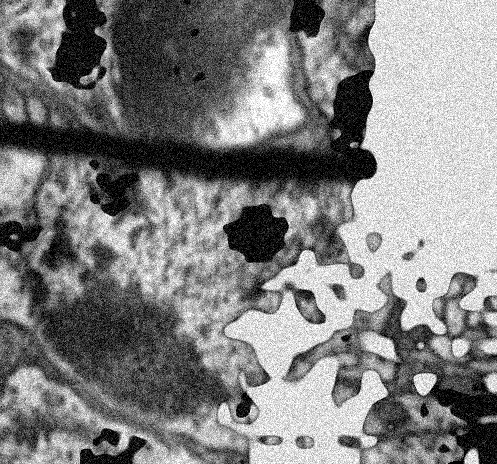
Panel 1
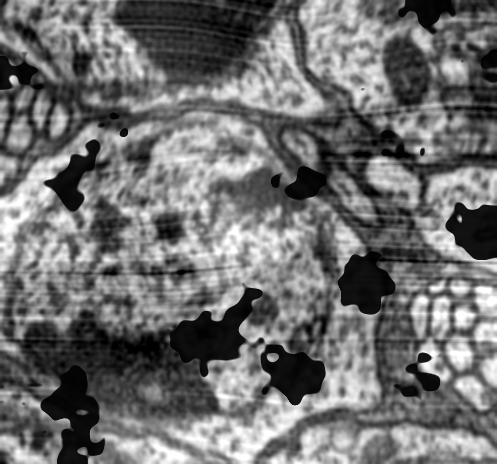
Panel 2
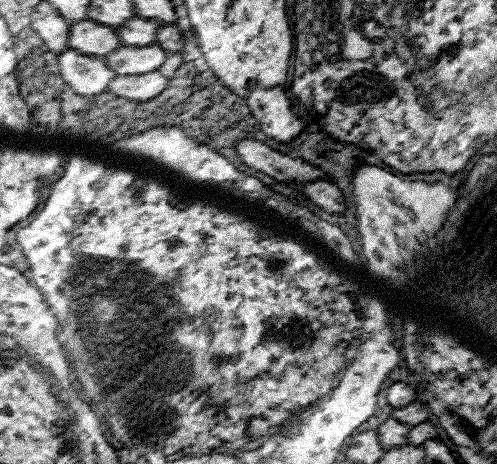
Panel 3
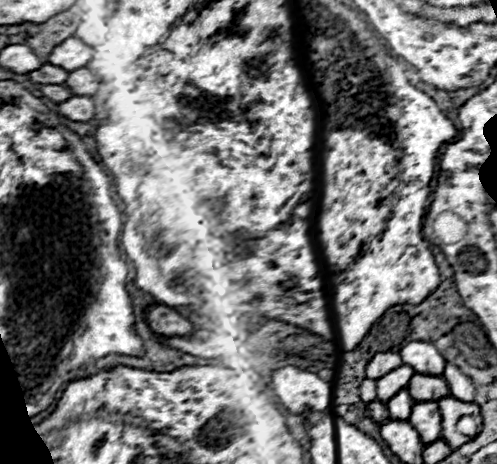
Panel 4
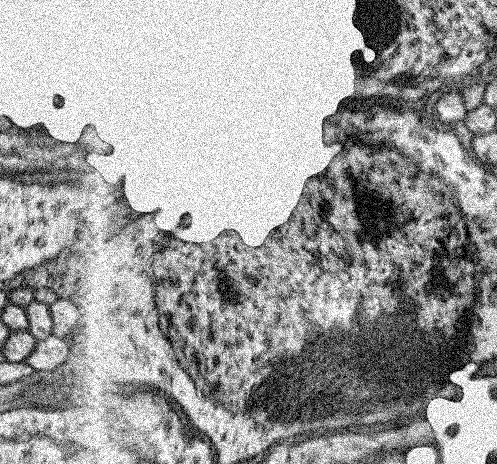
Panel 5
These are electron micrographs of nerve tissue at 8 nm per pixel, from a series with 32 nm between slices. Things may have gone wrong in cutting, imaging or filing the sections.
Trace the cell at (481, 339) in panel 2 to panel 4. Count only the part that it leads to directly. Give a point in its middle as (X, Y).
(426, 415)

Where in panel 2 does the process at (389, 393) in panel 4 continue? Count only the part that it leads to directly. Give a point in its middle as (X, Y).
(440, 319)

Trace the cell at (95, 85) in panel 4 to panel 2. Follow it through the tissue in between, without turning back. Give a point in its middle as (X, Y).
(18, 138)

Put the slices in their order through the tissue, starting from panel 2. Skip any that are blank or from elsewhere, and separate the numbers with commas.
2, 3, 5, 1, 4

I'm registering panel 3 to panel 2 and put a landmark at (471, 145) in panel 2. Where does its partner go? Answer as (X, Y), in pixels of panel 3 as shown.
(306, 43)

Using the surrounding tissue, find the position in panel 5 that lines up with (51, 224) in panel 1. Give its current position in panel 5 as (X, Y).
(449, 256)

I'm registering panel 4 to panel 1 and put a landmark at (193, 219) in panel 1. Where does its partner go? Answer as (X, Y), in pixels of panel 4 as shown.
(262, 166)

